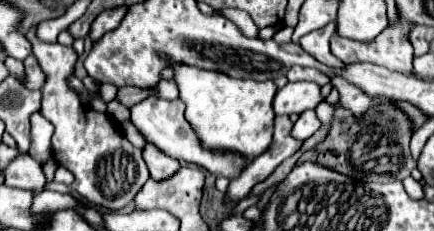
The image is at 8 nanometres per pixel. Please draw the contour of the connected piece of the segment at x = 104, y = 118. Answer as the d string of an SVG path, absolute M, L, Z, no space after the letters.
M35 27L27 33L33 43L33 55L37 57L41 69L47 75L47 83L41 89L41 113L53 123L53 157L59 165L67 167L75 181L73 191L77 191L83 199L93 205L101 205L109 211L123 209L129 205L139 189L149 179L147 165L141 157L141 151L133 147L123 135L119 123L111 119L107 113L99 113L87 105L81 105L77 93L69 85L69 77L73 75L73 67L77 61L77 53L73 47L63 47L59 43L43 43L35 37Z

